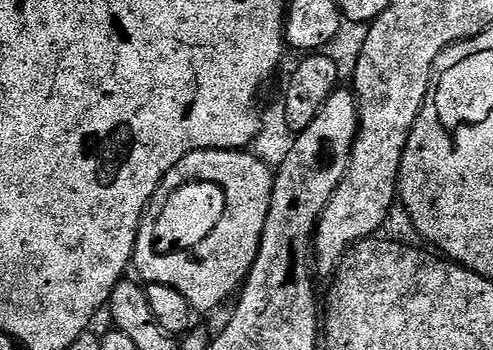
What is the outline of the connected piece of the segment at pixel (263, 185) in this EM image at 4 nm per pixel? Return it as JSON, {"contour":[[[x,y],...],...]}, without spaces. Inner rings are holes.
{"contour":[[[202,149],[186,153],[186,157],[182,157],[182,161],[178,161],[178,165],[174,165],[174,169],[162,177],[161,188],[169,192],[176,191],[187,183],[218,185],[226,197],[222,221],[218,221],[214,233],[210,233],[202,245],[193,247],[190,251],[175,251],[169,255],[160,255],[156,251],[152,223],[141,223],[136,238],[135,274],[145,284],[161,283],[178,289],[178,293],[190,301],[193,312],[218,310],[228,298],[231,300],[239,292],[258,257],[260,238],[268,216],[268,202],[272,200],[273,182],[273,168],[251,150]]]}

